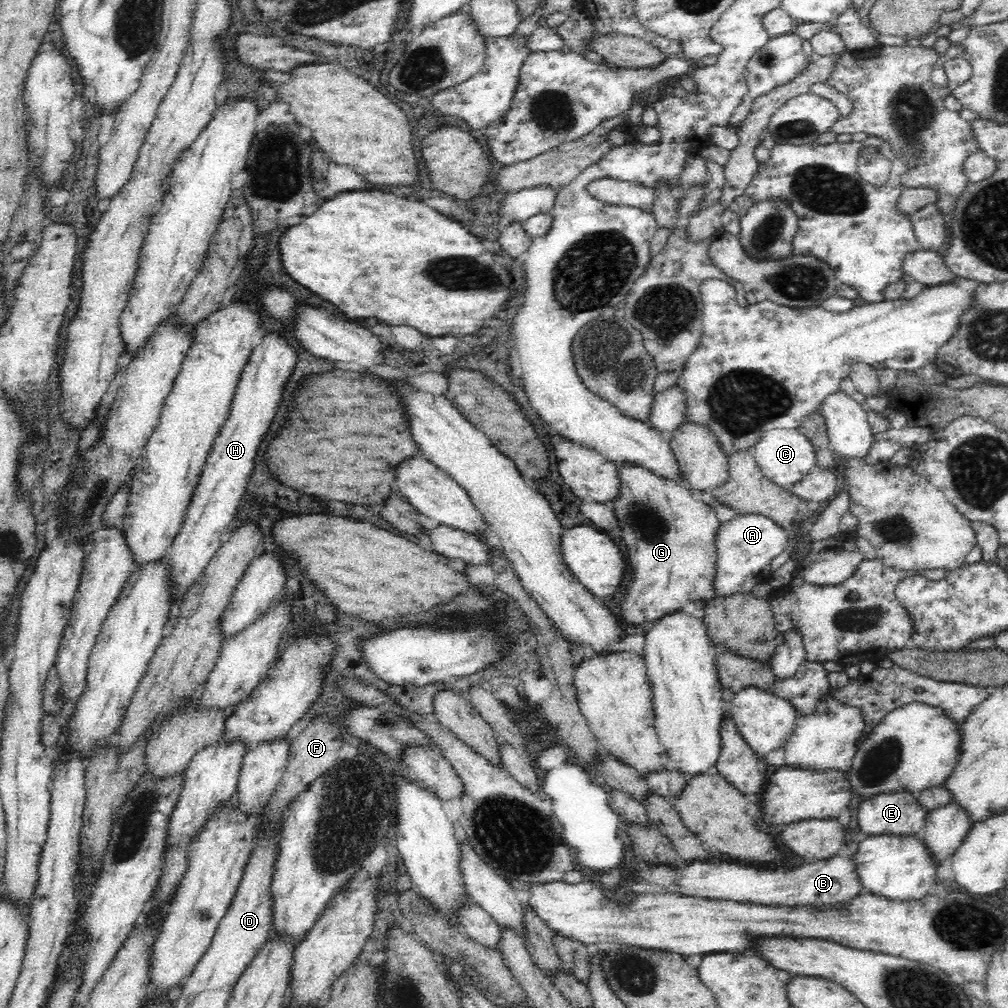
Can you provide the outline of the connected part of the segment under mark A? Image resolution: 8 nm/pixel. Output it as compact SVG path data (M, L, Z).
M762 513L739 514L720 524L718 538L716 538L718 549L716 578L714 578L716 595L747 593L752 590L756 578L766 580L766 574L762 574L766 572L764 568L768 568L770 562L786 550L792 540L790 533L790 530L780 527L775 520Z

